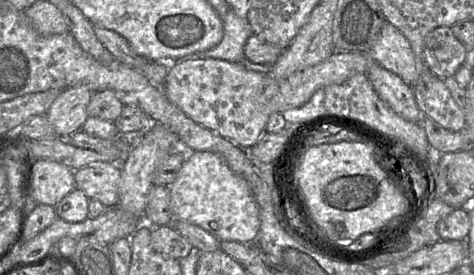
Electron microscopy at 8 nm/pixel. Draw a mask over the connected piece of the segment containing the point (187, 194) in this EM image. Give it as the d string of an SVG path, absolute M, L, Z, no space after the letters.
M213 152L181 154L185 158L182 168L174 182L165 185L170 192L174 218L201 227L219 241L254 243L260 230L259 209L248 183Z

